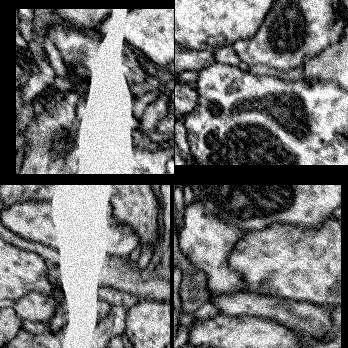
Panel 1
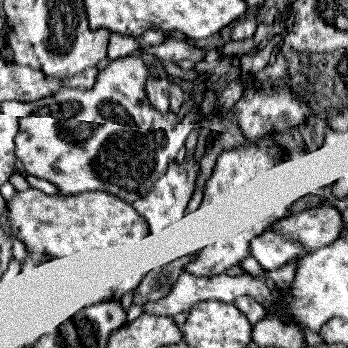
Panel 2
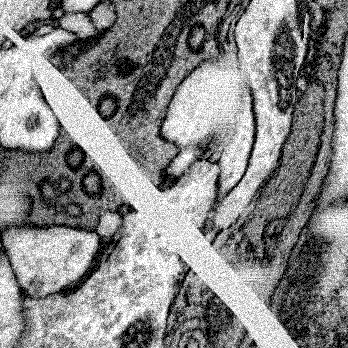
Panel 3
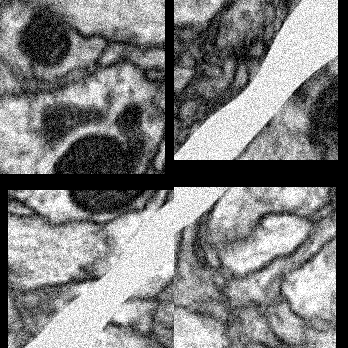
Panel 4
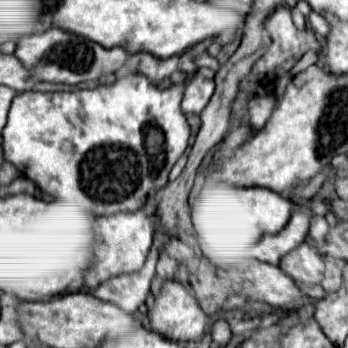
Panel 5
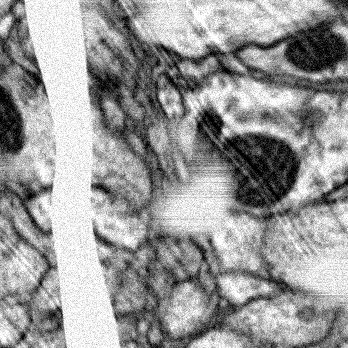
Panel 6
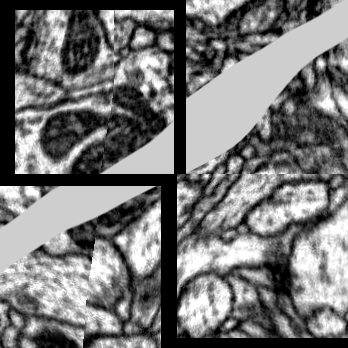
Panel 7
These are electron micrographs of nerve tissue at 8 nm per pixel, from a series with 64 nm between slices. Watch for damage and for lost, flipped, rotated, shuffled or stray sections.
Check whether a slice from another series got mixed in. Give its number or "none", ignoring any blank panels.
3

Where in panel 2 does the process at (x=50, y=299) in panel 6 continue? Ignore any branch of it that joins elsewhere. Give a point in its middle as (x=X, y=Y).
(x=334, y=332)

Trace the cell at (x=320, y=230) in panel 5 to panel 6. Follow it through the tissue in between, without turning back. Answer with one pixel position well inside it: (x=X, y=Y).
(x=22, y=265)

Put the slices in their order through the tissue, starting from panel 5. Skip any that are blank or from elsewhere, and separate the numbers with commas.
5, 6, 4, 1, 7, 2

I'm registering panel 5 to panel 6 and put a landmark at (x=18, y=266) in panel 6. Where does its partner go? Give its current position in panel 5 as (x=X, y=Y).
(x=314, y=266)

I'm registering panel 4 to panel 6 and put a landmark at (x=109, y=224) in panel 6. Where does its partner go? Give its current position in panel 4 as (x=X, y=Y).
(x=257, y=251)

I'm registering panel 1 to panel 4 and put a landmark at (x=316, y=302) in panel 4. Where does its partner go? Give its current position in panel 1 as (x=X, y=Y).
(x=8, y=281)

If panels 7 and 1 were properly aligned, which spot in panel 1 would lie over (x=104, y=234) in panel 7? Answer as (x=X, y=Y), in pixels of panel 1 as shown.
(x=249, y=225)

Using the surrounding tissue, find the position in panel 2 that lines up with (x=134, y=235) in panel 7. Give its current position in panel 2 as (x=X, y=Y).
(x=149, y=205)

